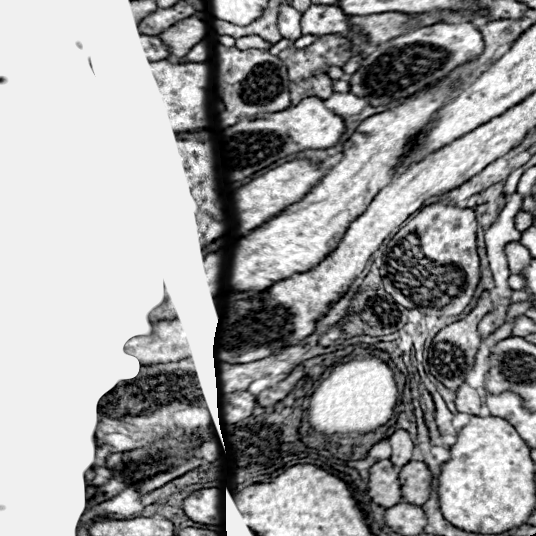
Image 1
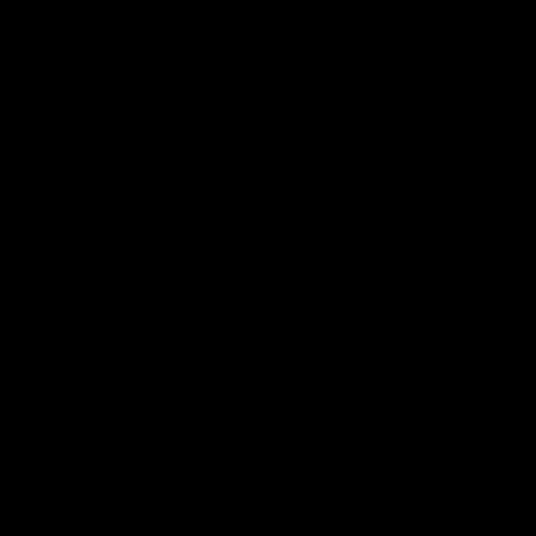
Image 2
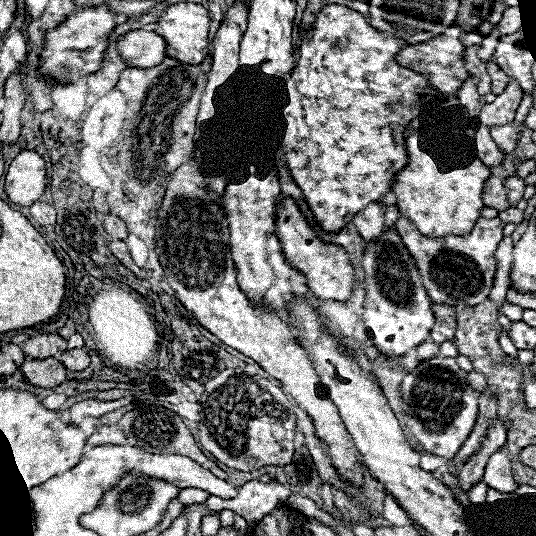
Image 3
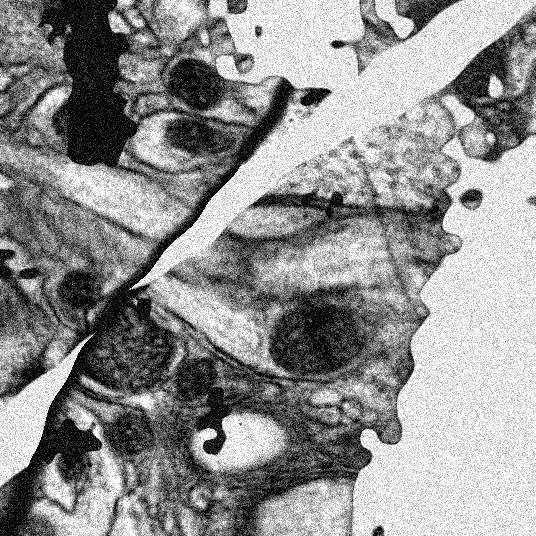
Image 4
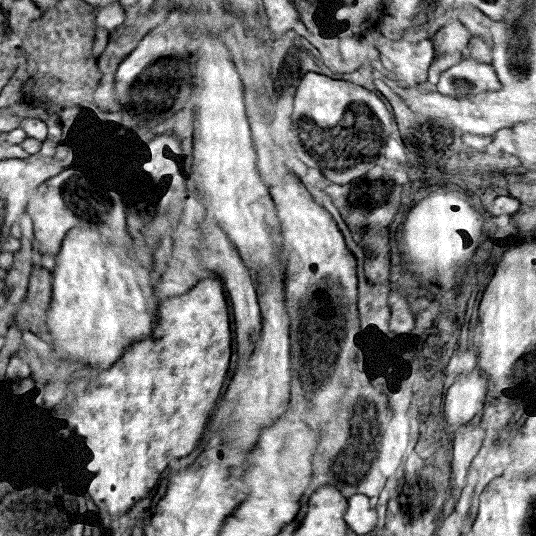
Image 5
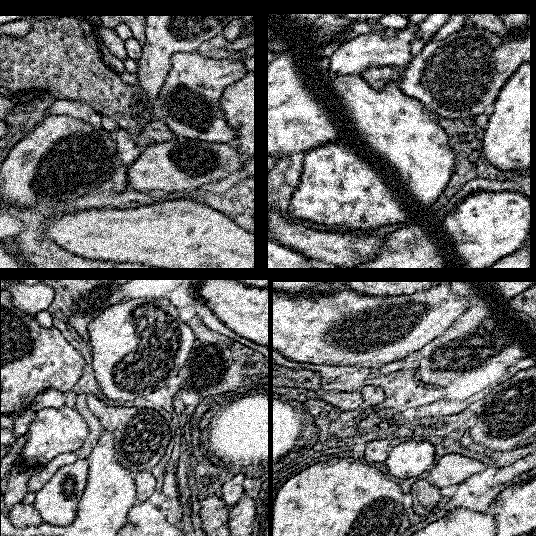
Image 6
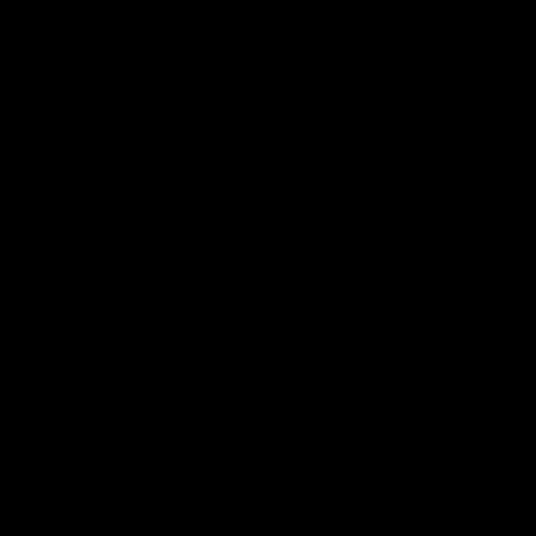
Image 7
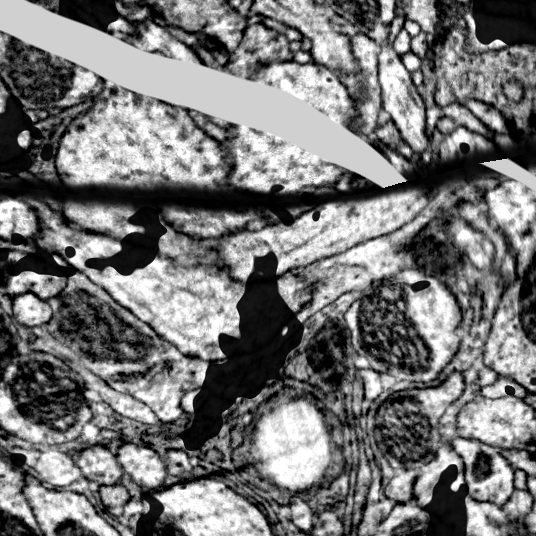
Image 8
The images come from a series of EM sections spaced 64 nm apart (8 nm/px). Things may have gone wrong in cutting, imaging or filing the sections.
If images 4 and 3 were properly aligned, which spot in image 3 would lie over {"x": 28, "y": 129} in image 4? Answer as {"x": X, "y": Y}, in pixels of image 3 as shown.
{"x": 439, "y": 464}

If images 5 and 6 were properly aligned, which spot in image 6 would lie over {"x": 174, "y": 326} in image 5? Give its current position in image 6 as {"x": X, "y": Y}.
{"x": 335, "y": 158}

